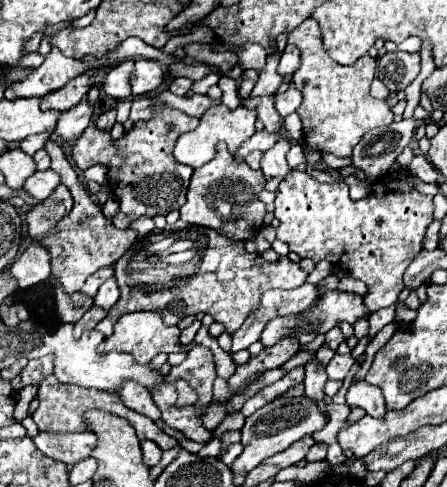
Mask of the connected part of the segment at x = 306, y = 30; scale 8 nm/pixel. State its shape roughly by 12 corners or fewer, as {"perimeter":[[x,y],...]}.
{"perimeter":[[306,19],[288,43],[304,101],[304,141],[350,157],[374,127],[390,125],[370,97],[376,59],[338,65]]}

